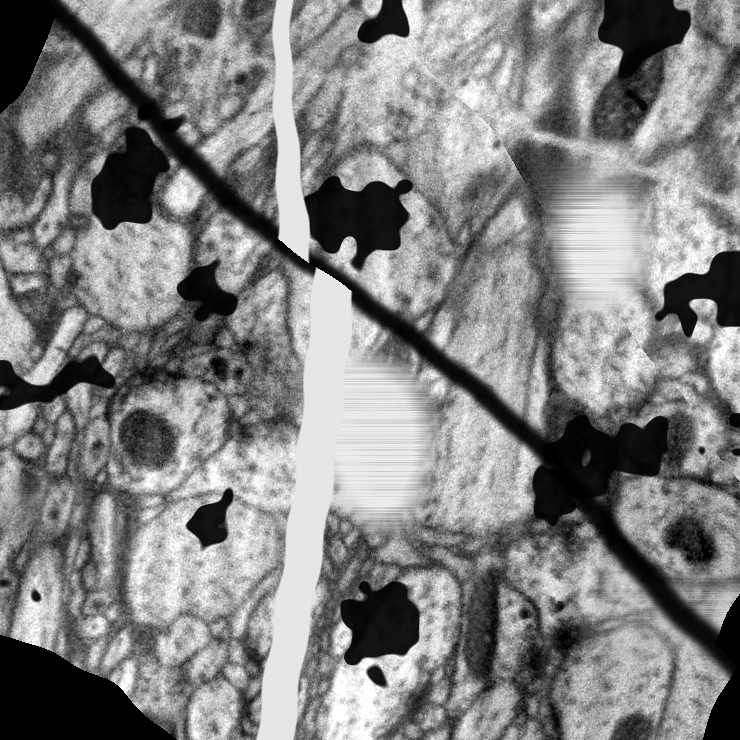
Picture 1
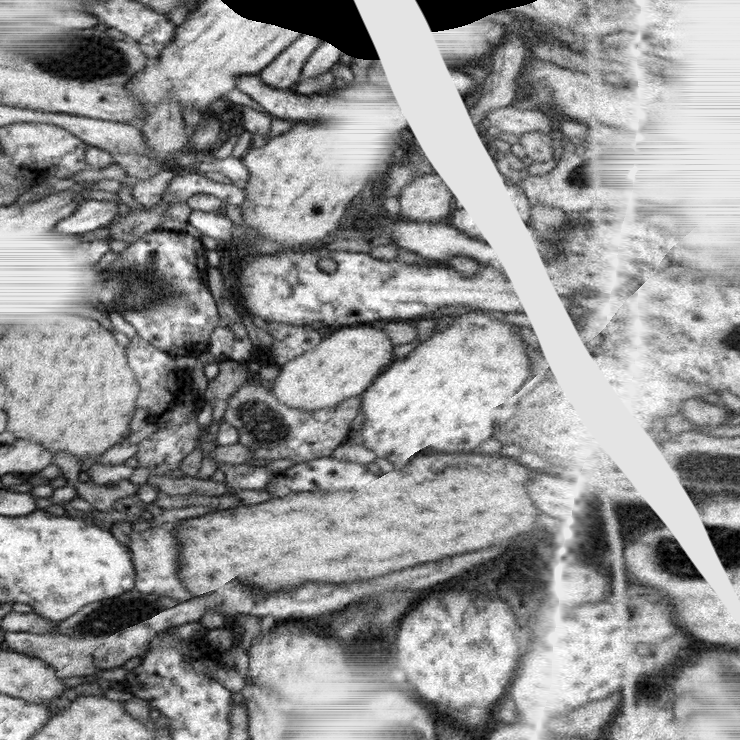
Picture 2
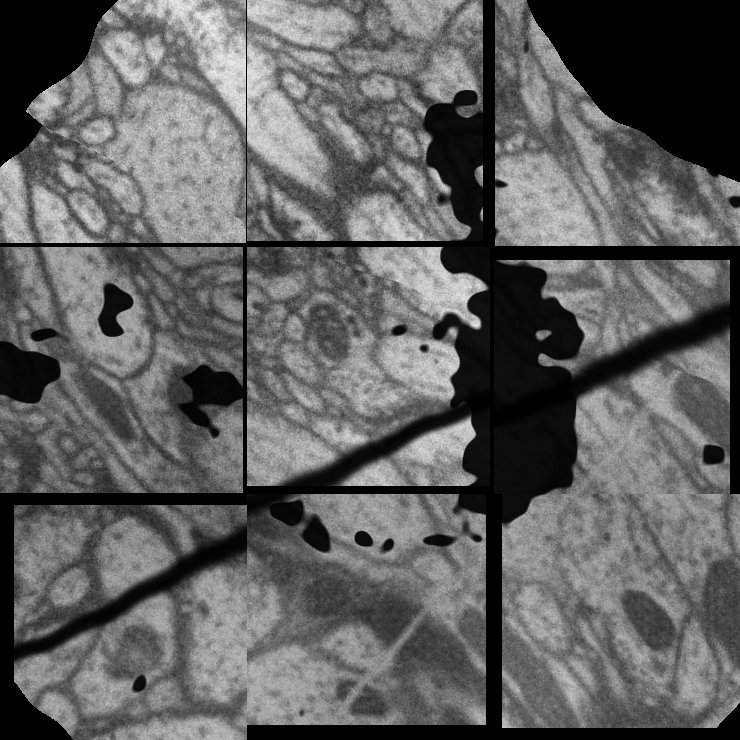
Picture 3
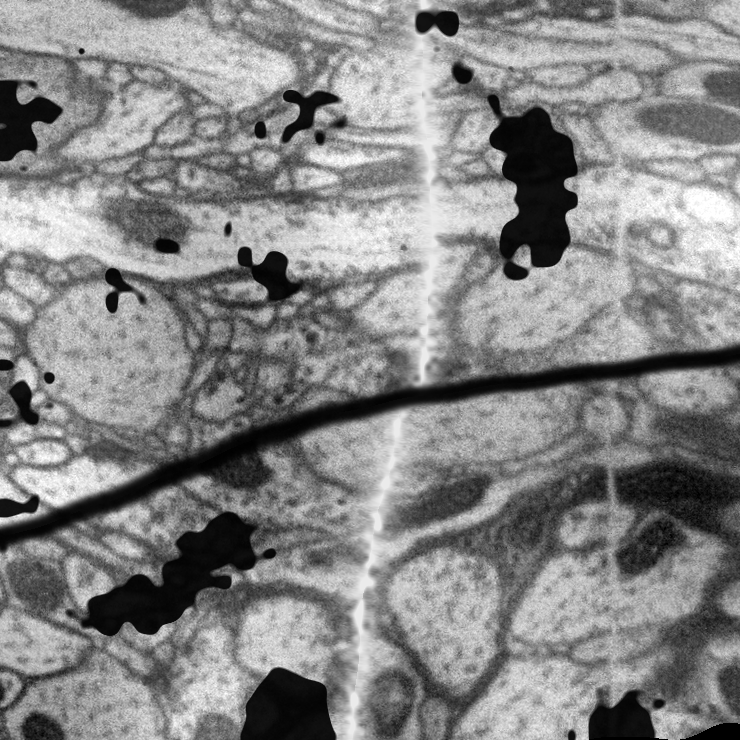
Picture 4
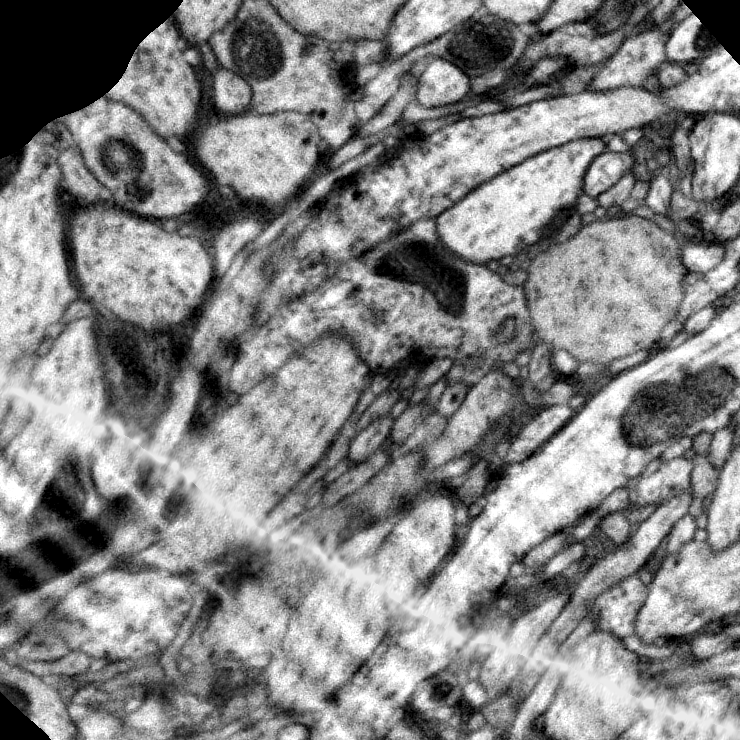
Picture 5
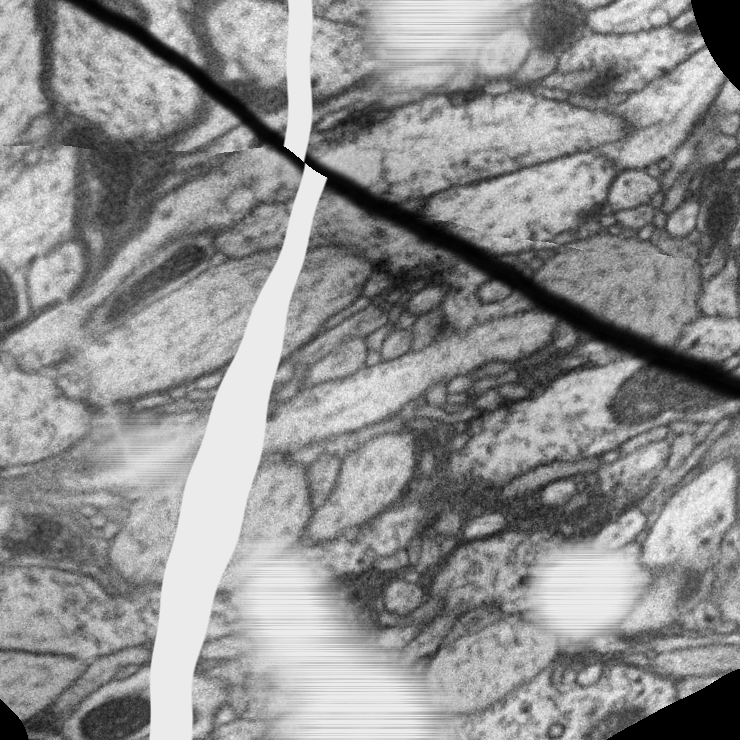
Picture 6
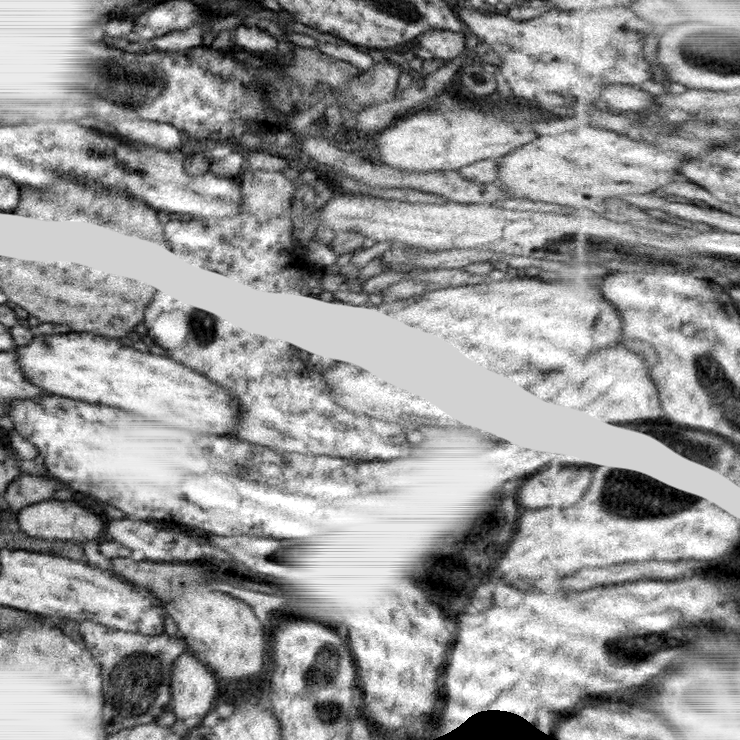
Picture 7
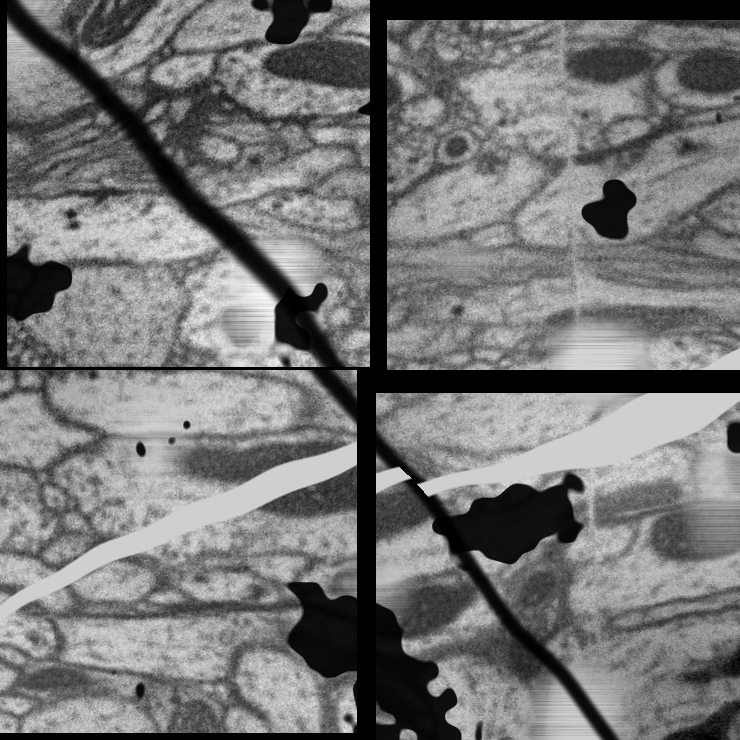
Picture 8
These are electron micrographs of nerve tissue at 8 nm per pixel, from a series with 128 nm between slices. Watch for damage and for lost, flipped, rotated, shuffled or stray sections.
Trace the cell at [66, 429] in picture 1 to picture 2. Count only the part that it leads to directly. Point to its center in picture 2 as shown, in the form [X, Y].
[150, 192]

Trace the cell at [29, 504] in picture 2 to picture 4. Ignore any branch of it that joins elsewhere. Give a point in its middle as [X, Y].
[39, 453]

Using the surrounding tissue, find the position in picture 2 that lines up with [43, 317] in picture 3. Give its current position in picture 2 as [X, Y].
[40, 602]

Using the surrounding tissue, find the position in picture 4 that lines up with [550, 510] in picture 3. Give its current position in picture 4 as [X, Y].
[618, 339]

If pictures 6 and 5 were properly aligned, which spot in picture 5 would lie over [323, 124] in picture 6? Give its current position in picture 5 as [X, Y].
[301, 201]

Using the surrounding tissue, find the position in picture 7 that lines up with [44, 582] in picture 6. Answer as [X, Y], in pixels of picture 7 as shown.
[716, 188]

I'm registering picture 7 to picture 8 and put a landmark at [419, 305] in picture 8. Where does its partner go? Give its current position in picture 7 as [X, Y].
[427, 221]

